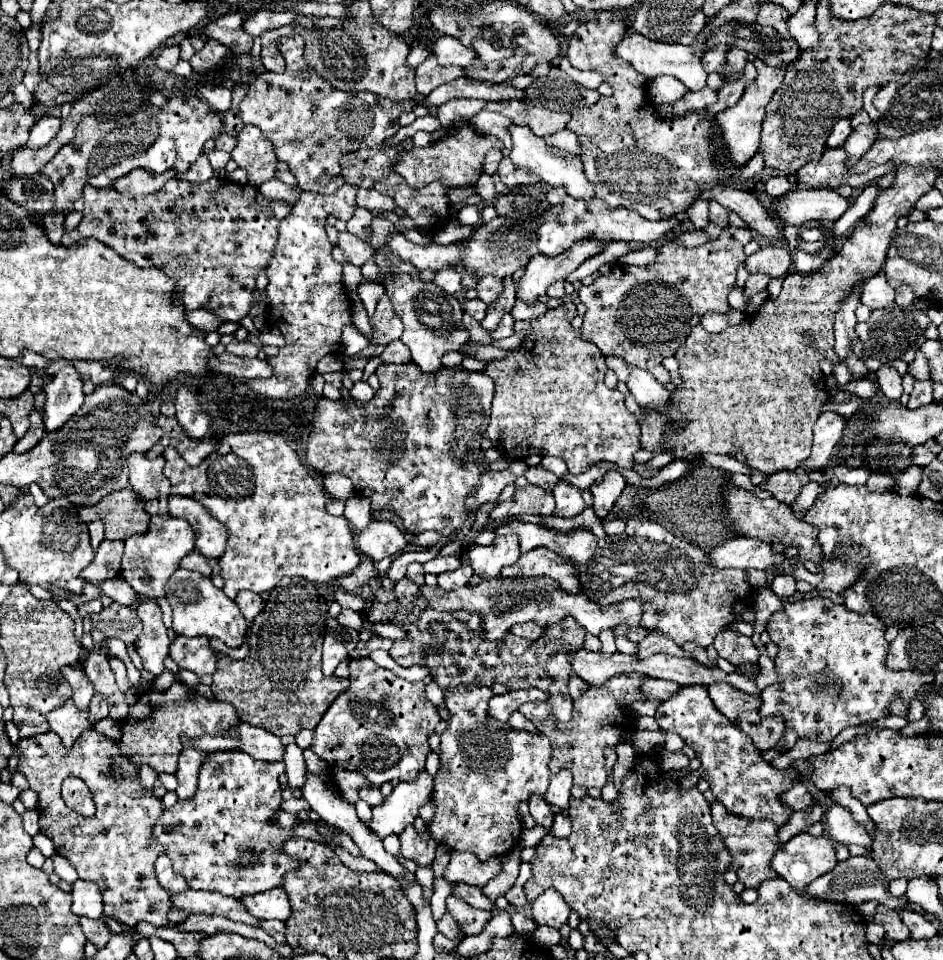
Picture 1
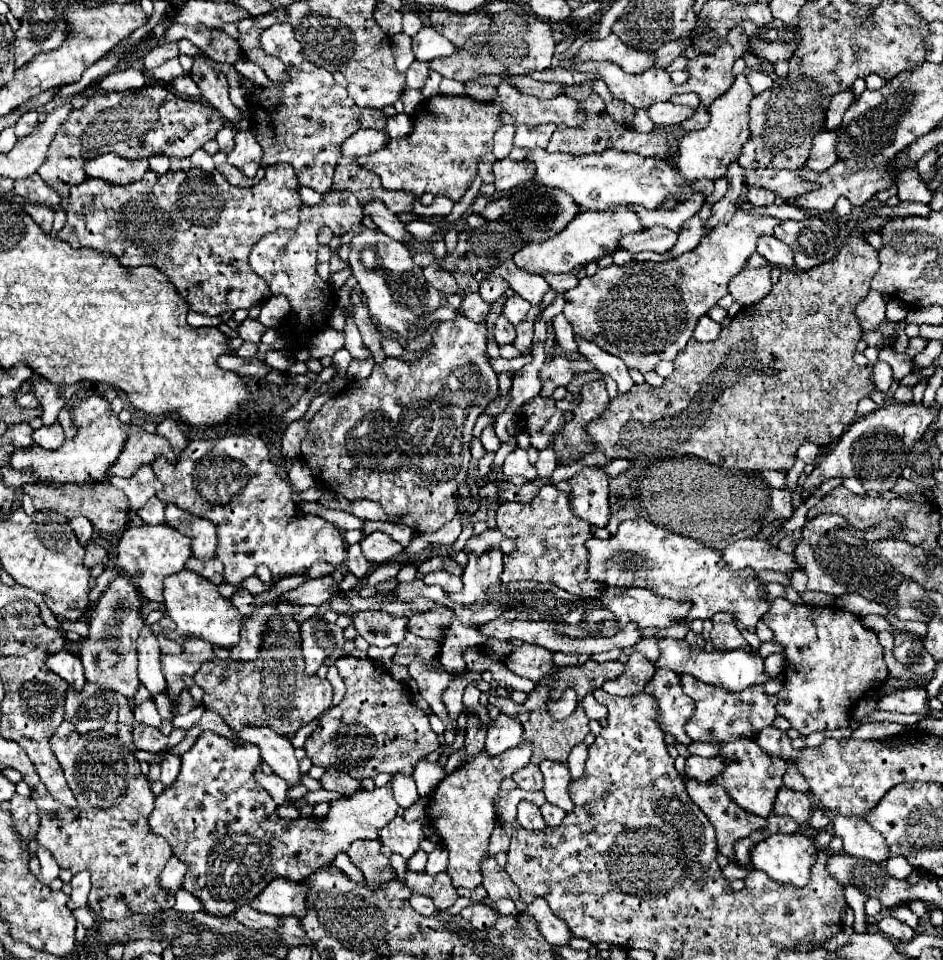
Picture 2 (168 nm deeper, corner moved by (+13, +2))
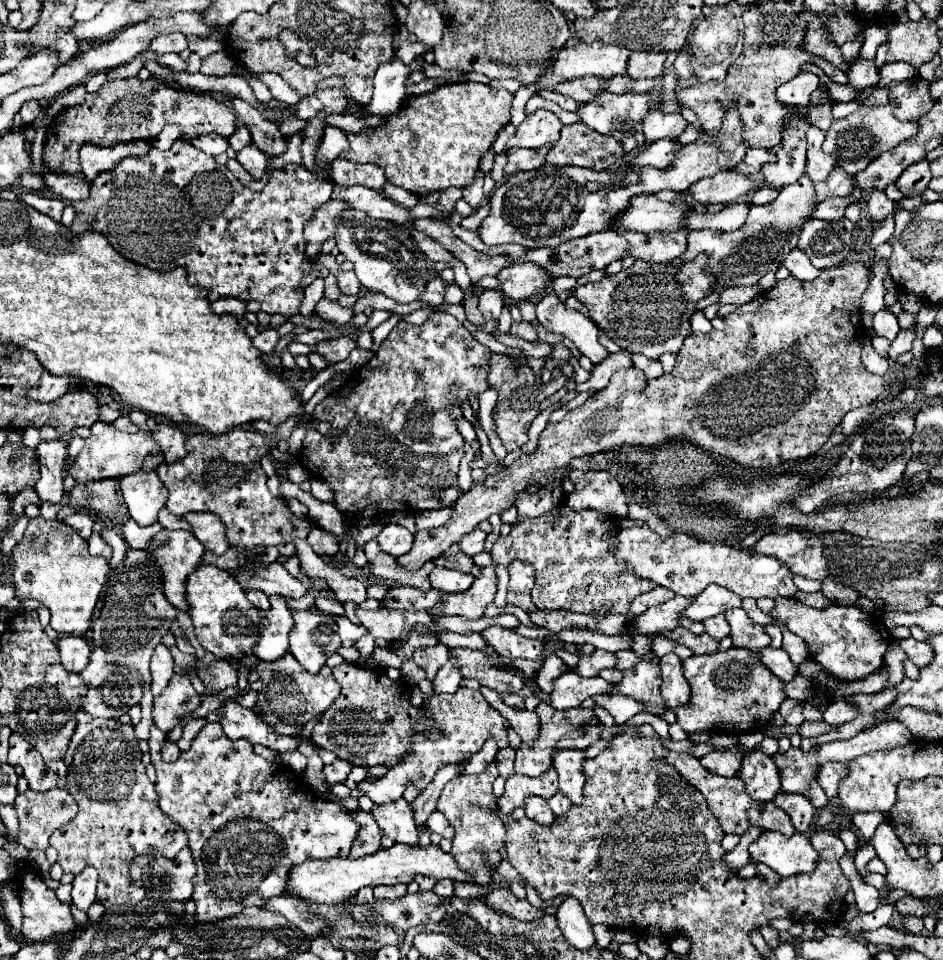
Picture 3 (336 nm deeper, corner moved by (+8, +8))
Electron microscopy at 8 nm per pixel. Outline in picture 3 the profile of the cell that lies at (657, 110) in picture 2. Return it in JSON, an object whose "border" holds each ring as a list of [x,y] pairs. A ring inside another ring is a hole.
{"border":[[[656,109],[648,113],[644,119],[644,135],[646,141],[658,141],[664,137],[678,137],[688,127],[688,121],[682,117],[682,113],[664,113],[662,109]]]}

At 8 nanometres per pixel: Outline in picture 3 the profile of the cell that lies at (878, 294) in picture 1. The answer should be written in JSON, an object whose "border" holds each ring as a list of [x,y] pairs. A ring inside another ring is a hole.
{"border":[[[882,309],[882,311],[878,311],[878,313],[874,315],[872,329],[874,329],[876,335],[894,341],[896,335],[898,335],[898,331],[900,331],[900,325],[898,325],[898,319],[896,319],[894,313],[890,313],[888,309]]]}

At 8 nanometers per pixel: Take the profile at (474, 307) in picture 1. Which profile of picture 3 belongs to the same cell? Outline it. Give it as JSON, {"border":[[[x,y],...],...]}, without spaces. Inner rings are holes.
{"border":[[[484,289],[484,291],[480,291],[478,299],[480,299],[480,305],[478,305],[480,313],[486,319],[498,319],[500,309],[504,307],[504,299],[500,297],[500,293],[498,291],[490,291],[490,289]]]}

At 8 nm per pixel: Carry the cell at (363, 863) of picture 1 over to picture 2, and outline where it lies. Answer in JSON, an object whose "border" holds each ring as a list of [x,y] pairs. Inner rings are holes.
{"border":[[[407,871],[407,887],[413,893],[421,893],[421,895],[431,897],[435,901],[437,909],[449,909],[459,897],[455,887],[451,885],[451,877],[447,873],[429,875],[429,873]]]}

